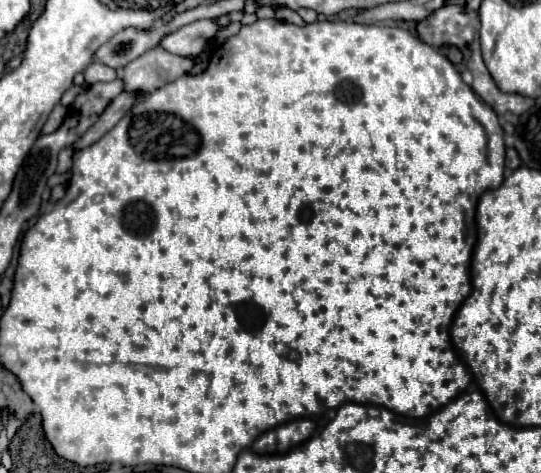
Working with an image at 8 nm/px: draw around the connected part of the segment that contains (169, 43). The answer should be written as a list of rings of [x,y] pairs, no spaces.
[[[198,20],[166,34],[158,46],[176,56],[196,56],[206,48],[208,40],[216,36],[216,32],[218,26],[214,20]]]

